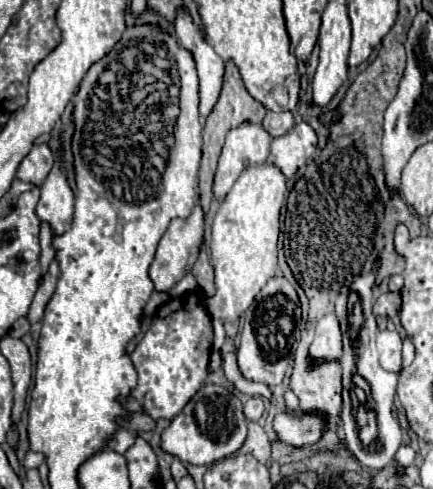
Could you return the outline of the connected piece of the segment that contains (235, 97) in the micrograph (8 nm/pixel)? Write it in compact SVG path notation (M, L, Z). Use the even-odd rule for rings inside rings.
M226 62L226 74L224 74L224 86L222 86L220 100L218 100L216 108L212 110L212 114L208 116L208 120L204 122L204 130L202 130L202 162L200 162L198 194L200 194L200 204L204 206L204 210L208 210L208 204L212 200L212 182L214 182L220 150L222 150L222 144L224 144L224 136L228 134L228 130L240 126L242 122L258 122L260 124L264 114L266 114L266 108L248 94L236 64L234 62Z

